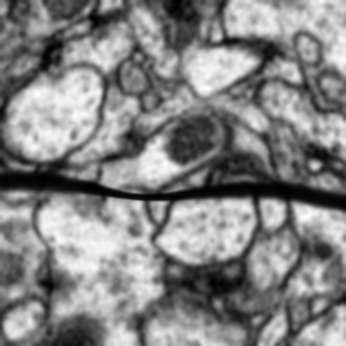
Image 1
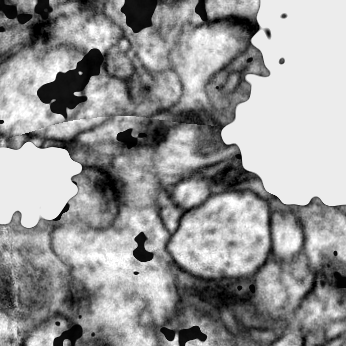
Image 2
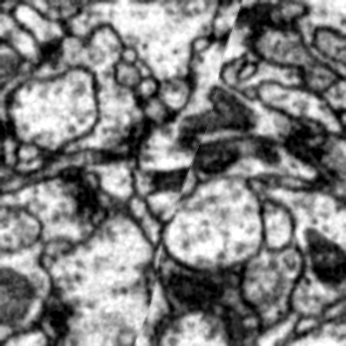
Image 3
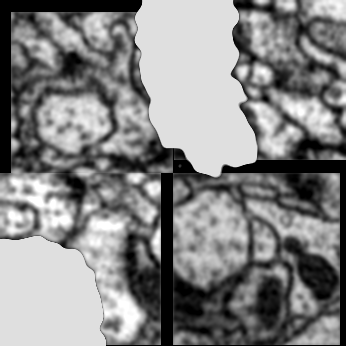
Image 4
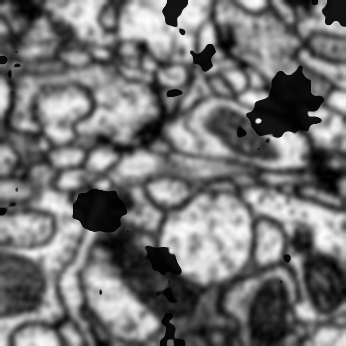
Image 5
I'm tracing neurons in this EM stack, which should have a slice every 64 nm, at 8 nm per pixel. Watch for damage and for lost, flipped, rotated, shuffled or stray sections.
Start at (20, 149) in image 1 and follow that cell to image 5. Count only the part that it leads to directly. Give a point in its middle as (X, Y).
(57, 109)

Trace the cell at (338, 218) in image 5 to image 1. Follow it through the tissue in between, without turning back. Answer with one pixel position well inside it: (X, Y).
(341, 251)

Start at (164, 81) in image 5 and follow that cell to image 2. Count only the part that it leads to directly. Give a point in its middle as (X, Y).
(168, 88)

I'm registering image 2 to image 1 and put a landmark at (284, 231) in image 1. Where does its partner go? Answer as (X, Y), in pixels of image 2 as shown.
(299, 255)

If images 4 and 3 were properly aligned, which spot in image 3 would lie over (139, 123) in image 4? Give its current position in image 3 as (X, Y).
(121, 113)

